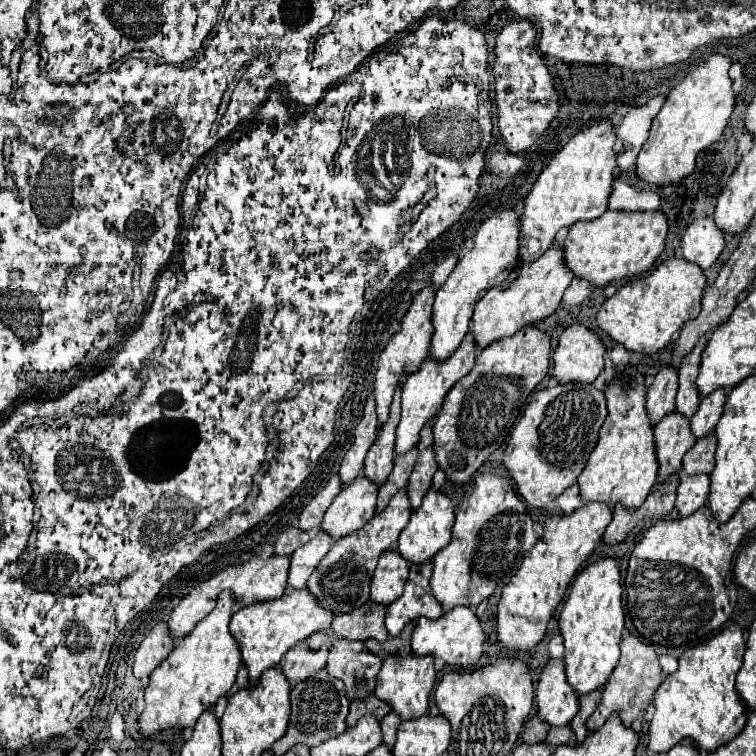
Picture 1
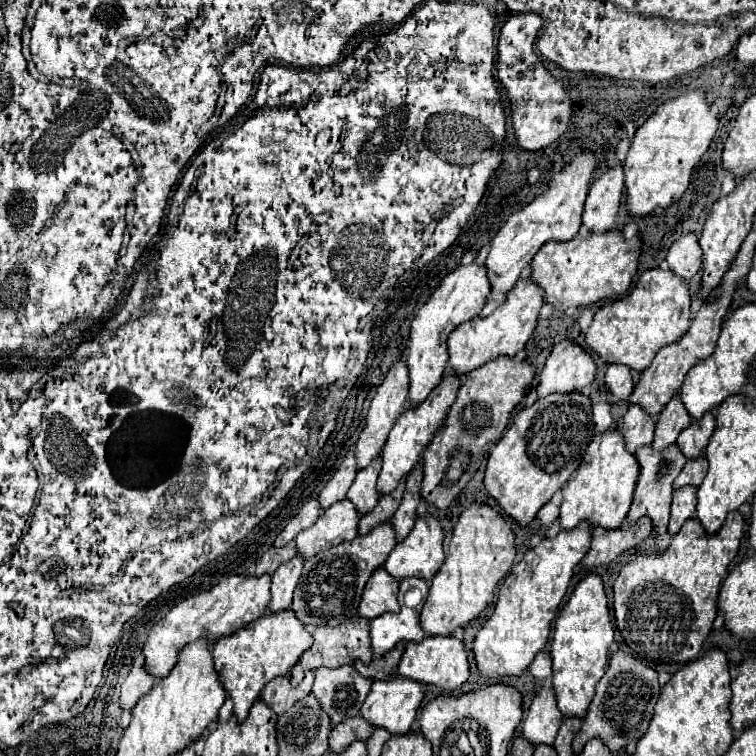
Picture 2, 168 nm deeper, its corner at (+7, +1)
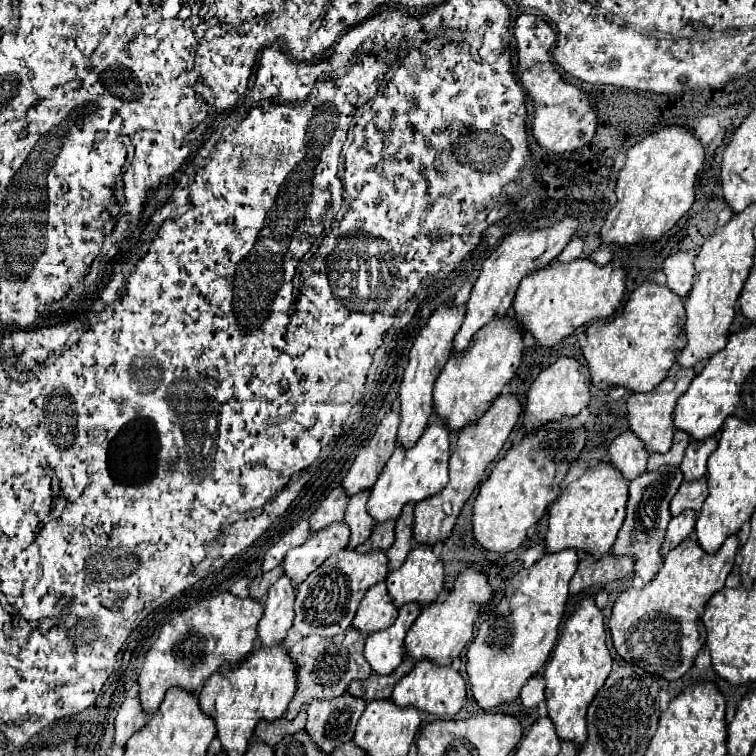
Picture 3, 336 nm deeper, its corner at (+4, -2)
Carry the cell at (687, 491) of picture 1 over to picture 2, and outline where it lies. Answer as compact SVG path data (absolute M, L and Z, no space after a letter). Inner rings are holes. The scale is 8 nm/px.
M696 488L676 490L672 500L672 516L668 532L676 534L688 518L694 518L694 512L696 512Z

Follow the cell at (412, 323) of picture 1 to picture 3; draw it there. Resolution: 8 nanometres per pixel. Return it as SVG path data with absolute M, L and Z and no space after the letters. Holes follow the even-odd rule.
M395 405L385 413L375 435L367 441L367 445L355 457L349 473L345 475L345 479L341 483L349 495L355 495L363 489L373 487L373 483L377 481L379 473L383 471L387 459L395 451L397 429L399 429L399 421L401 421L399 411L401 411L399 405Z

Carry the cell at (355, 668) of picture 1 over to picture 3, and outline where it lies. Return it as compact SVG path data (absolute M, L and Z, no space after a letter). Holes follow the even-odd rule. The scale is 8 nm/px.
M345 691L333 699L315 699L307 705L307 731L325 753L349 741L367 701Z

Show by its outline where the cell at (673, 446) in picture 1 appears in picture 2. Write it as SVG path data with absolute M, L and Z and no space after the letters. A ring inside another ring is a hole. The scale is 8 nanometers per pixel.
M642 446L636 452L636 460L640 464L640 474L636 480L634 490L634 502L630 506L630 512L626 516L626 526L634 524L638 518L648 516L652 520L652 528L656 532L656 552L662 554L670 546L670 534L668 534L668 520L670 520L670 502L672 502L672 482L680 474L680 470L686 464L686 458L678 450L678 446L668 446L660 452L652 450L652 446Z

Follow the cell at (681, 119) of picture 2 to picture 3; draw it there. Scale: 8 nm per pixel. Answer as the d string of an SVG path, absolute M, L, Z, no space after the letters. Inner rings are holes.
M683 125L663 127L627 151L625 167L617 177L617 203L605 217L601 239L615 245L633 245L641 239L659 239L693 205L695 179L705 161L705 145L693 129Z

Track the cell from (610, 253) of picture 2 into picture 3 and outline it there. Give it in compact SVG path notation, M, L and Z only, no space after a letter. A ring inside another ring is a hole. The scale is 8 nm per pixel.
M575 259L573 263L551 261L543 269L531 271L519 285L513 301L513 313L525 333L533 333L543 347L557 345L563 337L589 321L607 319L623 301L627 269L611 261L597 265L593 259Z

